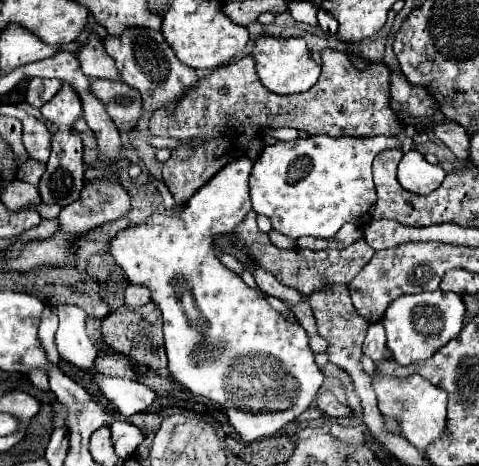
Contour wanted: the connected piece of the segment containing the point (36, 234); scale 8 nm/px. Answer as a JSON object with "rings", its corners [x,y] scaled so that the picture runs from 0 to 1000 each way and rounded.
{"rings":[[[119,468],[115,472],[90,472],[77,489],[61,489],[61,498],[48,498],[44,506],[35,506],[35,519],[56,524],[65,515],[90,515],[111,506],[111,498],[119,498]]]}

